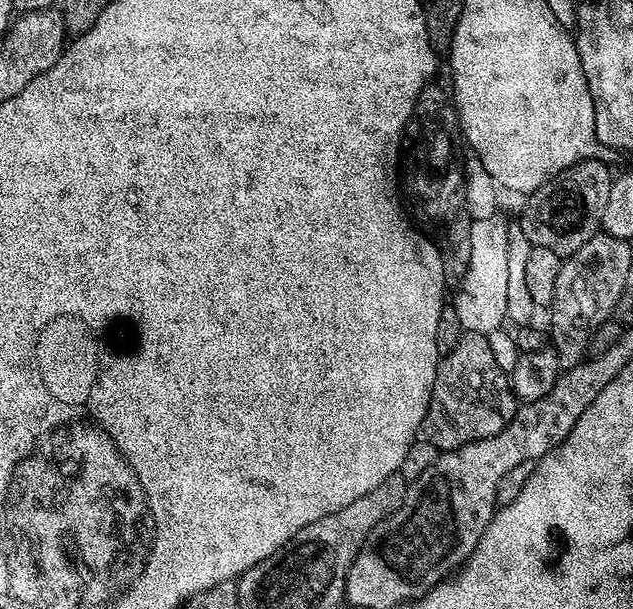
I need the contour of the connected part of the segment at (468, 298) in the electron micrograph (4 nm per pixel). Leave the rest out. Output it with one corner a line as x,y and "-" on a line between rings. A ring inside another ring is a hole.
496,212
488,219
475,220
467,237
469,262
467,276
458,287
459,295
453,299
457,316
464,331
484,336
492,330
500,329
507,317
505,295
507,295
508,263
505,253
507,243
508,219
502,218
502,213

